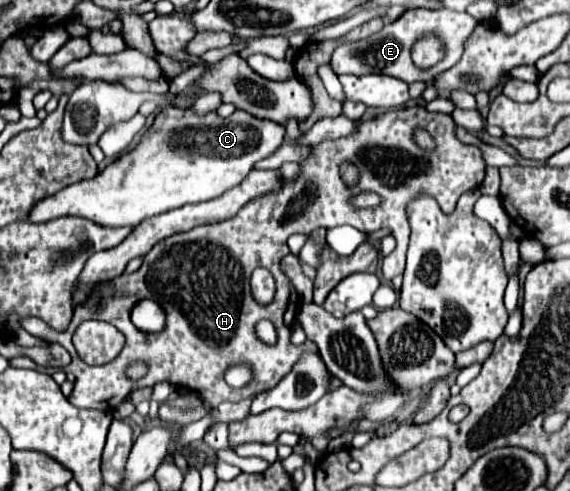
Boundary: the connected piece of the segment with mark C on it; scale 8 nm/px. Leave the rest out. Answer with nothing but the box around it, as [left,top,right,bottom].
[29,107,285,227]

